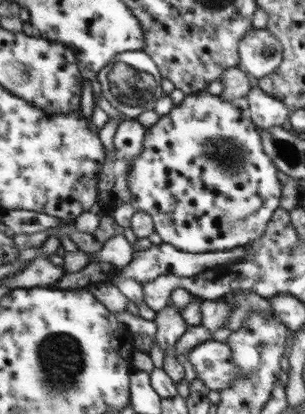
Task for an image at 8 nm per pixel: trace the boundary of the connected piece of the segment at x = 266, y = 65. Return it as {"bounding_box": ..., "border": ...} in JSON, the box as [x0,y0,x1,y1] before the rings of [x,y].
{"bounding_box":[239,28,283,78],"border":[[[252,28],[240,41],[239,65],[250,75],[264,78],[283,60],[283,47],[266,28]]]}

